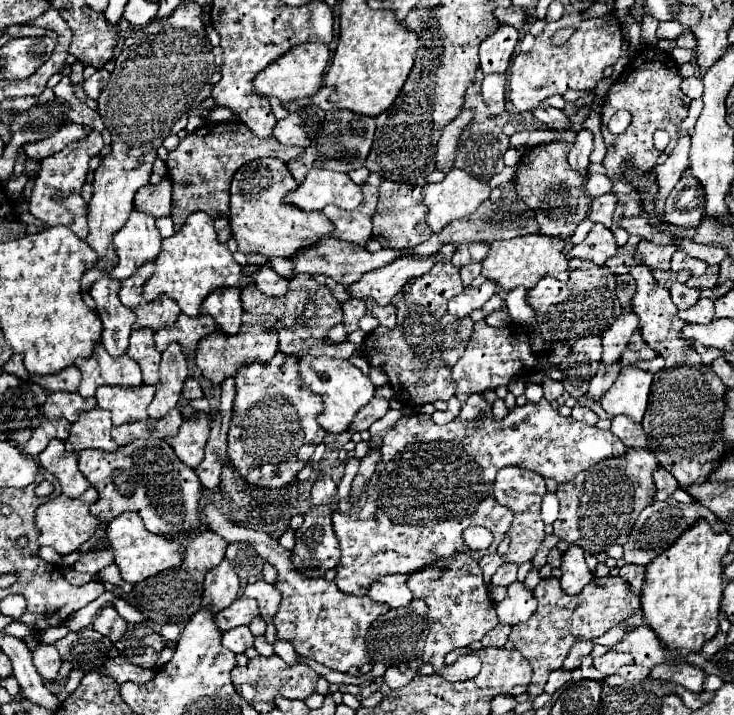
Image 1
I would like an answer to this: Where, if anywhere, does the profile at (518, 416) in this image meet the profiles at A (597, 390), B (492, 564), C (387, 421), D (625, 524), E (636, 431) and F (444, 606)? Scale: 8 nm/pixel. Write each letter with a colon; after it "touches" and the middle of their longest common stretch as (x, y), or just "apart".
A: apart
B: touches (487, 553)
C: touches (393, 425)
D: touches (594, 464)
E: touches (618, 438)
F: touches (445, 557)

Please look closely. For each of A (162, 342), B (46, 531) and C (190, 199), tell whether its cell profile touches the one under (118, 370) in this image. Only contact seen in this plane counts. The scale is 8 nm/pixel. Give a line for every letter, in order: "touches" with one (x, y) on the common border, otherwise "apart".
A: apart
B: apart
C: apart

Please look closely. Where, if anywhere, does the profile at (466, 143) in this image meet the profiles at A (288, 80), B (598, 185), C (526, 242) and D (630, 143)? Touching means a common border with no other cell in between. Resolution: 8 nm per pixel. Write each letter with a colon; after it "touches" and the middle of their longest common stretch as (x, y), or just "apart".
A: apart
B: apart
C: apart
D: apart

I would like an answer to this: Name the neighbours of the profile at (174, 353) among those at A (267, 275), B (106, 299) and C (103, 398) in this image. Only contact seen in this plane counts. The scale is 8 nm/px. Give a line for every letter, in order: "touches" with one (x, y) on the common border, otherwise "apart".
A: apart
B: apart
C: touches (151, 401)

